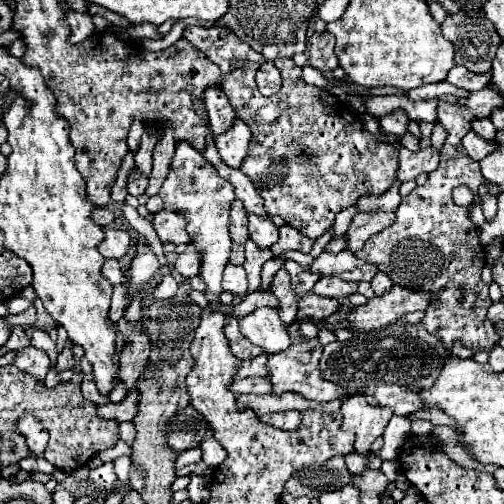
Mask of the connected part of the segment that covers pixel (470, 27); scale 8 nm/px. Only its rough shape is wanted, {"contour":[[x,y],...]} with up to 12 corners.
{"contour":[[457,12],[443,36],[455,64],[491,70],[501,40],[489,20]]}

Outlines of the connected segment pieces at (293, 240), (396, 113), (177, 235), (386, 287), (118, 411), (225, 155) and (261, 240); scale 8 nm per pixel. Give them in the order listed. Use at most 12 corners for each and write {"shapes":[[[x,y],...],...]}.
{"shapes":[[[283,224],[279,240],[271,252],[287,250],[311,252],[313,240],[299,234],[297,228]],[[405,110],[379,118],[383,132],[403,136],[409,118]],[[171,210],[153,214],[163,244],[189,244],[183,216]],[[383,272],[371,280],[375,294],[391,290],[391,282]],[[139,392],[127,394],[121,404],[99,406],[99,414],[111,420],[133,420]],[[233,118],[227,132],[215,136],[221,158],[239,168],[247,156],[251,132]],[[247,214],[249,236],[259,248],[277,238],[271,216]]]}

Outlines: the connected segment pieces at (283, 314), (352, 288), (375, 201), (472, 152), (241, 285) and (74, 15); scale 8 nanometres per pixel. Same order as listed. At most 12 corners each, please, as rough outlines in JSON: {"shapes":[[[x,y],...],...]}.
{"shapes":[[[279,270],[271,294],[279,300],[279,318],[295,322],[295,292],[291,278]],[[323,276],[311,290],[325,298],[357,292],[355,282]],[[399,186],[383,196],[361,196],[357,212],[395,212]],[[467,132],[463,148],[473,160],[495,150],[495,142],[485,142],[475,132]],[[227,264],[223,288],[241,296],[247,292],[243,266]],[[69,10],[71,40],[81,42],[95,32],[89,14]]]}

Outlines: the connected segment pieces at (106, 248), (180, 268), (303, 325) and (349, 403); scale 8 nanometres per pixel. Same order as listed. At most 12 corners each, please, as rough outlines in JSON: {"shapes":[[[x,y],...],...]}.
{"shapes":[[[103,228],[97,250],[105,258],[121,258],[131,242],[123,230]],[[191,246],[177,256],[175,270],[185,278],[199,274],[199,256]],[[311,320],[299,322],[299,332],[305,340],[317,338],[319,328]],[[363,396],[341,406],[341,430],[355,434],[355,452],[367,454],[393,416]]]}

